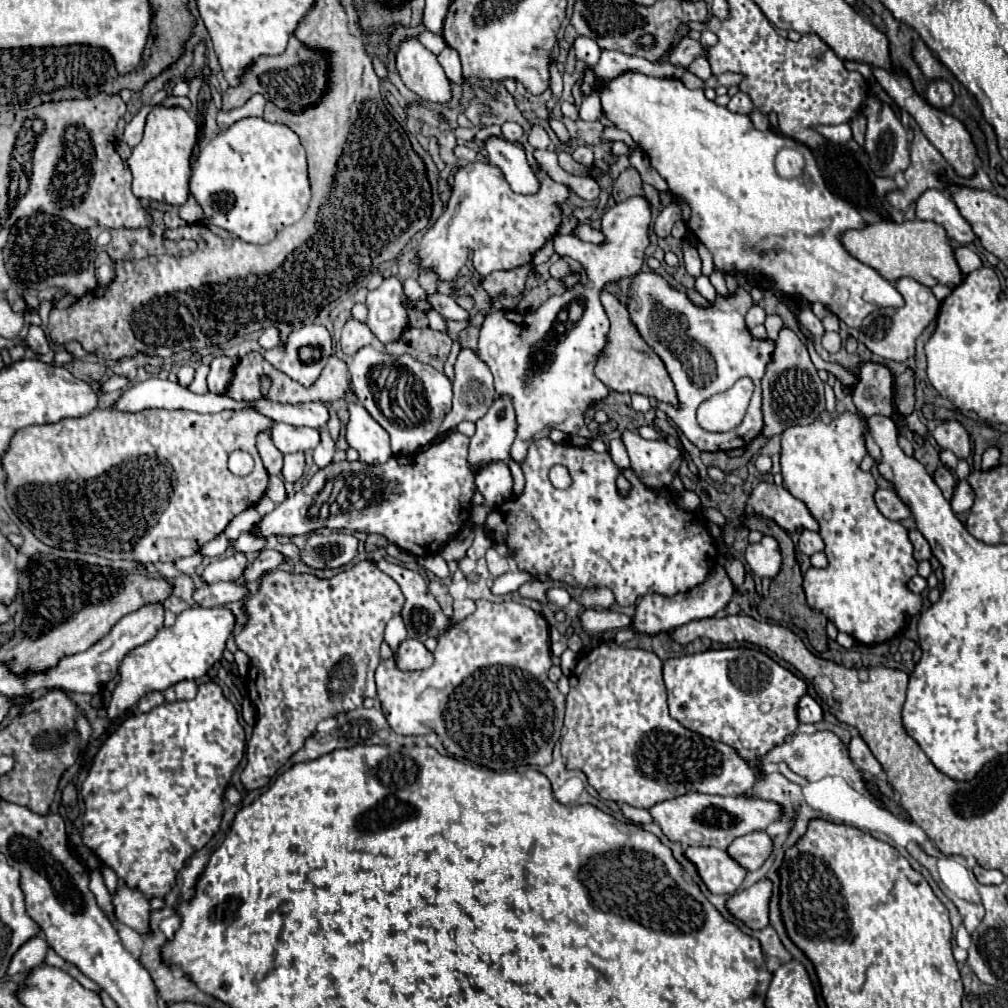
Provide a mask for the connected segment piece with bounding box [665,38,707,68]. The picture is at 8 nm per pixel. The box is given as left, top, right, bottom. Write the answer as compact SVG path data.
M681 38L679 44L675 44L671 48L671 52L667 52L667 62L671 62L673 66L683 66L687 68L697 56L705 56L707 52L699 46L699 40L691 40L691 38Z

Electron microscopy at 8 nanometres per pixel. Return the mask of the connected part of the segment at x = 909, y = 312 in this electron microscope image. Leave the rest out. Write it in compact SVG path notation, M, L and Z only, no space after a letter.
M901 278L895 282L895 288L901 292L905 298L905 306L901 308L881 308L879 312L873 312L867 316L859 328L859 342L863 342L873 354L895 360L895 362L907 362L909 358L915 356L915 340L917 336L929 326L929 322L937 316L939 302L933 296L931 288L919 284L913 278Z

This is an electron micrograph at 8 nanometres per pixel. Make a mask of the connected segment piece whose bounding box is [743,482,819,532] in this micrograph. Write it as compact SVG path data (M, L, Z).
M759 482L747 502L745 516L763 516L777 522L785 532L801 532L801 530L819 530L819 524L805 508L801 500L791 496L785 486L777 486L773 482Z

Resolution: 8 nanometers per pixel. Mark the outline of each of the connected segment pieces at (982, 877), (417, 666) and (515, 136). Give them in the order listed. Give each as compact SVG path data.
M975 864L973 874L981 884L1003 884L1003 880L1005 880L1005 876L999 870L985 870L979 864Z
M407 638L397 648L397 668L405 672L425 670L433 664L433 654L423 646L423 642Z
M505 122L501 128L503 128L503 138L509 142L517 142L523 136L523 128L515 122Z

